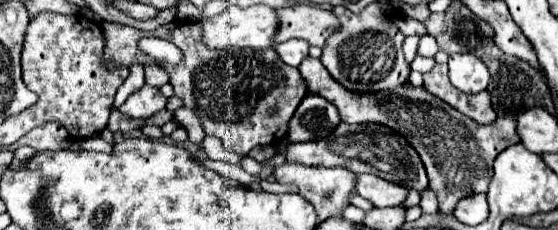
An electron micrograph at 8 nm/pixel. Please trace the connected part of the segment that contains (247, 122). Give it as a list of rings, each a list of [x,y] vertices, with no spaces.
[[[170,21],[156,31],[142,31],[130,25],[122,23],[102,23],[104,31],[104,59],[108,65],[150,65],[152,59],[144,53],[136,53],[138,41],[142,37],[160,37],[172,41],[182,53],[184,61],[176,67],[164,65],[164,71],[170,75],[170,85],[174,87],[174,93],[184,99],[184,105],[190,107],[198,119],[202,121],[202,127],[206,135],[214,135],[222,141],[222,145],[228,151],[234,151],[236,155],[248,155],[258,145],[272,145],[286,137],[288,123],[308,93],[306,81],[302,79],[300,71],[296,67],[286,65],[274,49],[230,49],[230,51],[210,51],[198,43],[200,27],[198,23],[180,23]]]

